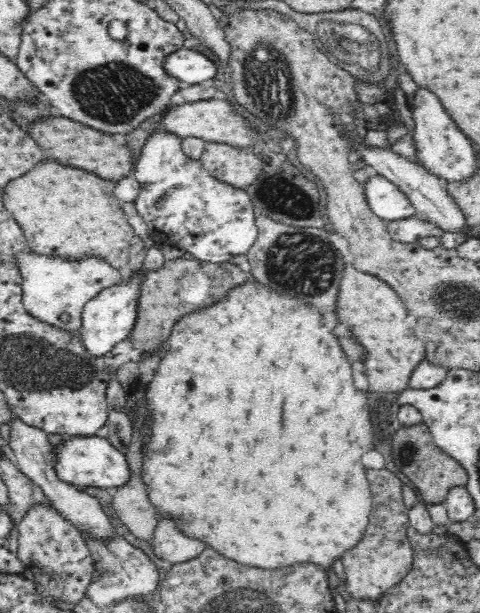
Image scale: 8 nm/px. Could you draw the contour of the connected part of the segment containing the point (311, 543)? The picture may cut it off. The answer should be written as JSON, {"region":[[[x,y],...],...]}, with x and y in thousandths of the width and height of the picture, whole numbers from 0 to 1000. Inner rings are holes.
{"region":[[[515,457],[506,463],[490,463],[477,467],[473,476],[465,486],[452,486],[448,493],[440,493],[440,499],[427,499],[427,502],[410,502],[410,506],[392,507],[394,512],[385,511],[377,519],[365,522],[360,535],[356,535],[356,548],[350,546],[350,551],[340,558],[338,571],[344,571],[344,564],[352,568],[352,577],[335,581],[335,592],[331,600],[325,602],[321,610],[321,620],[315,623],[315,630],[306,633],[310,638],[310,651],[315,661],[321,664],[321,675],[327,675],[327,682],[321,688],[321,705],[319,715],[313,718],[313,741],[310,746],[300,752],[300,785],[304,786],[313,814],[321,819],[327,827],[338,827],[338,832],[352,834],[354,838],[360,838],[365,845],[371,845],[371,852],[377,852],[381,863],[396,869],[398,873],[408,874],[410,878],[421,878],[427,884],[446,891],[460,904],[467,904],[469,909],[477,912],[490,910],[494,917],[502,920],[515,920],[515,923],[590,923],[590,917],[665,917],[673,920],[673,930],[681,931],[685,923],[694,922],[698,912],[708,910],[715,905],[715,900],[723,894],[740,891],[760,861],[765,861],[769,832],[773,829],[773,804],[771,788],[765,790],[767,780],[760,773],[760,760],[748,757],[752,754],[752,744],[756,737],[773,734],[779,731],[779,726],[773,723],[777,715],[777,700],[773,697],[773,680],[769,680],[771,664],[765,659],[765,646],[756,639],[748,639],[740,630],[735,630],[735,613],[731,613],[731,594],[723,587],[723,581],[715,577],[715,568],[706,561],[706,551],[698,545],[698,538],[681,535],[677,532],[677,515],[669,509],[635,509],[635,506],[660,506],[656,499],[648,496],[627,496],[619,486],[610,483],[598,483],[598,480],[585,480],[577,473],[569,473],[565,467],[552,467],[535,457]]]}

